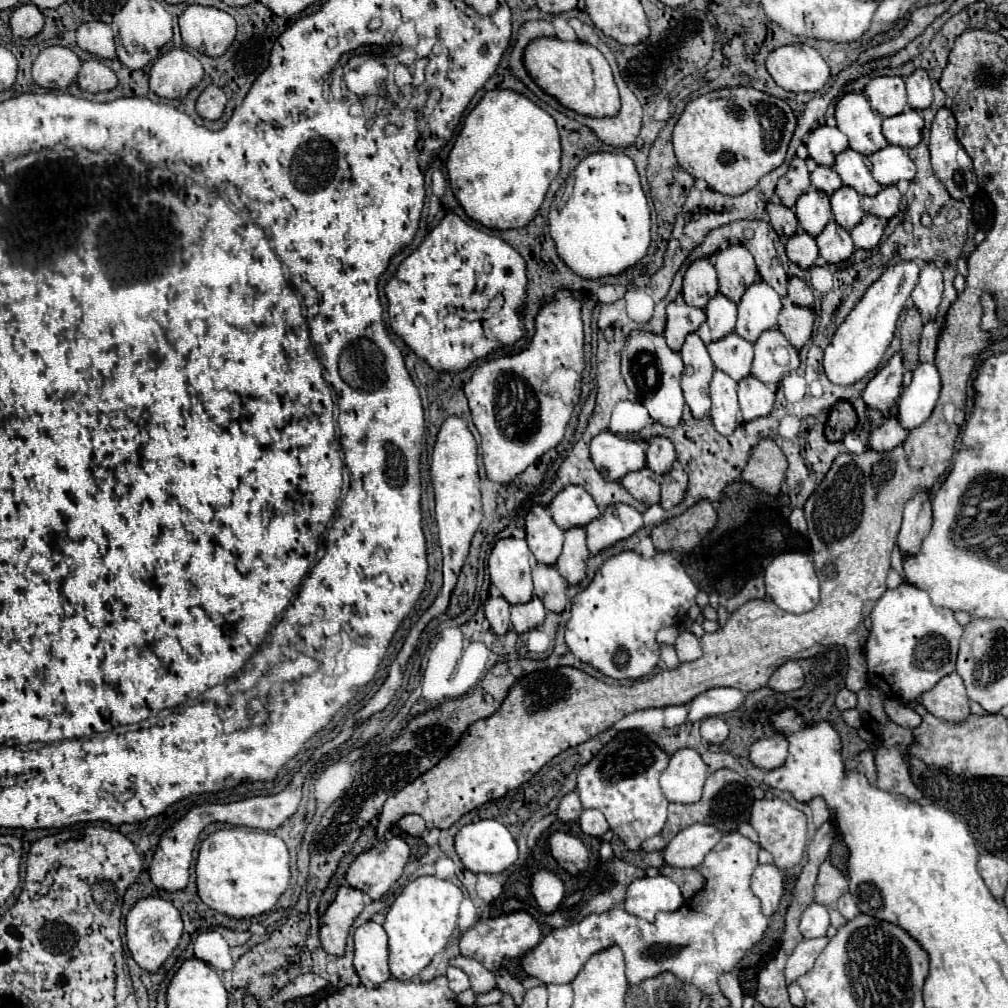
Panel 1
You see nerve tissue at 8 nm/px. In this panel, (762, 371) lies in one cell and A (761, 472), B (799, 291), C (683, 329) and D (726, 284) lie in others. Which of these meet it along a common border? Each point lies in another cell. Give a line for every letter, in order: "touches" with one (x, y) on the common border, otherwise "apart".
A: apart
B: apart
C: apart
D: apart

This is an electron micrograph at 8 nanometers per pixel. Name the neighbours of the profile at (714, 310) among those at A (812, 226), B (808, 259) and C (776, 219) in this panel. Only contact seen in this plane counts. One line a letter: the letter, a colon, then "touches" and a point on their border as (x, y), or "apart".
A: apart
B: apart
C: apart

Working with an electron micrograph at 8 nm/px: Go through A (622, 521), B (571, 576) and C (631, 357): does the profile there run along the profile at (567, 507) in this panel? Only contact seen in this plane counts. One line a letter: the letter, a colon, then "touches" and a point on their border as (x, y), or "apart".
A: touches (593, 518)
B: touches (573, 526)
C: apart

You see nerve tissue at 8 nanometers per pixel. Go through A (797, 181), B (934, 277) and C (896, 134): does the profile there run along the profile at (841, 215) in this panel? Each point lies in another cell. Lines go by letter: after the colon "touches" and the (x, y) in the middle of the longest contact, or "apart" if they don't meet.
A: apart
B: apart
C: apart

